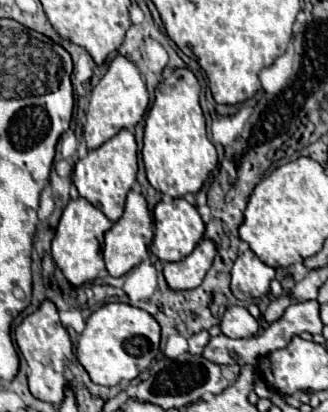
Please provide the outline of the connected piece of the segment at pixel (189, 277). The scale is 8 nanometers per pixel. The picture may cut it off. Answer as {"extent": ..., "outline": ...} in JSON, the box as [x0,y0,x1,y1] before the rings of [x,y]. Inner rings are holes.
{"extent":[163,240,215,292],"outline":[[[201,240],[195,246],[195,250],[181,262],[165,262],[163,276],[169,288],[175,292],[197,288],[205,272],[211,268],[213,256],[215,256],[215,244],[211,240]]]}

